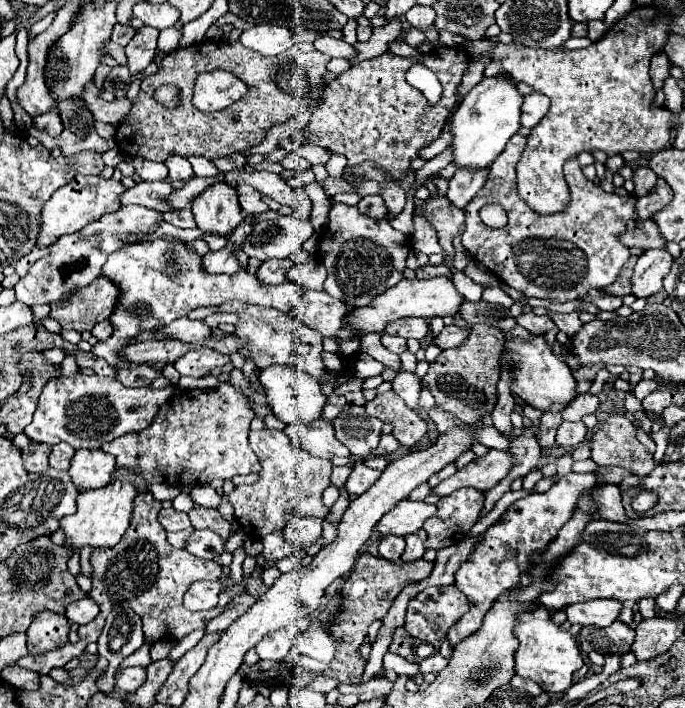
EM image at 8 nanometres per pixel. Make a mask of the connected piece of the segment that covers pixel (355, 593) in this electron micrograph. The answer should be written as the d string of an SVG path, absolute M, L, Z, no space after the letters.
M364 551L356 559L354 569L348 575L348 581L346 581L346 585L340 591L340 595L342 595L340 611L334 613L332 625L326 627L326 633L334 641L338 641L338 645L336 645L334 659L330 661L330 665L328 665L328 669L324 673L330 675L330 677L340 679L342 683L358 683L362 679L362 673L364 673L364 667L366 667L366 659L360 655L358 649L364 643L364 637L368 633L368 625L372 621L376 621L376 619L382 619L388 613L394 597L406 585L430 577L432 567L434 567L434 563L428 563L424 559L414 561L414 563L404 563L404 561L390 563L390 561L382 559L382 557L374 557L374 555Z

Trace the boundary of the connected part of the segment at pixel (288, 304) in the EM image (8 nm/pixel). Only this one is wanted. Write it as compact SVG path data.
M154 239L144 243L132 243L118 249L118 253L110 253L106 259L106 265L102 267L102 275L112 279L120 287L120 299L118 305L110 317L110 323L114 325L114 335L102 343L96 343L90 351L108 363L118 367L116 379L122 385L130 387L150 387L150 383L160 375L158 371L150 369L148 365L130 363L116 355L122 347L128 345L128 339L132 335L138 335L140 331L152 331L160 329L174 319L188 315L196 307L208 307L208 305L222 305L226 301L244 301L253 305L261 305L290 313L298 317L302 323L306 323L310 329L322 333L324 337L336 333L338 325L342 323L346 315L346 305L334 297L330 297L326 291L312 291L302 285L294 285L294 281L286 279L282 285L262 285L256 275L248 271L238 271L234 275L208 275L202 269L202 259L186 249L182 241L166 241L166 239Z

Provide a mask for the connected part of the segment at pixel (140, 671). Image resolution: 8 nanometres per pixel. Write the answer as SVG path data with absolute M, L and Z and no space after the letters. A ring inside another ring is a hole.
M126 667L118 671L116 687L122 691L136 691L146 681L146 669L144 667Z

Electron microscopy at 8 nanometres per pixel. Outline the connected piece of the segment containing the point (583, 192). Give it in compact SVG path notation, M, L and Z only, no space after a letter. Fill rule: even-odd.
M516 133L504 153L490 165L484 187L476 193L474 201L466 205L466 225L462 233L462 245L466 251L488 267L508 287L522 291L526 297L550 299L550 301L574 301L584 297L588 289L606 287L618 275L628 261L630 251L618 241L618 233L626 229L626 221L636 217L636 197L620 197L606 193L594 181L584 177L578 159L566 161L564 179L570 189L570 203L564 211L552 215L534 213L518 197L516 189L516 163L526 147L526 137ZM486 203L500 203L508 213L508 225L502 229L486 227L478 215Z

